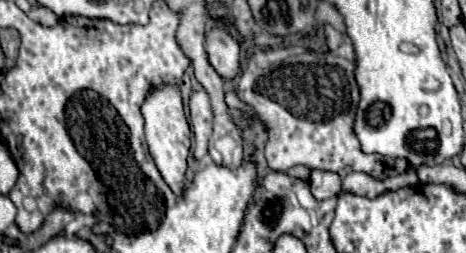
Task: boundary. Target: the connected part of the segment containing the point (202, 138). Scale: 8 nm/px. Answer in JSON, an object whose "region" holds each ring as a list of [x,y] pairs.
{"region":[[[200,90],[194,92],[190,98],[190,122],[192,122],[192,132],[194,132],[194,160],[200,162],[206,156],[208,148],[208,138],[212,134],[212,124],[214,124],[214,110],[210,104],[210,96]]]}

